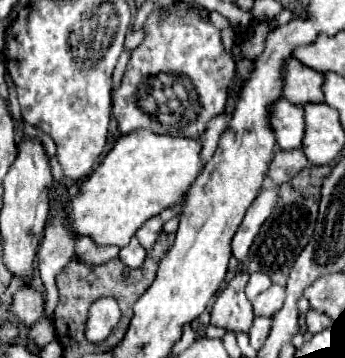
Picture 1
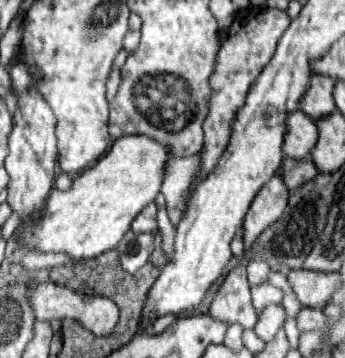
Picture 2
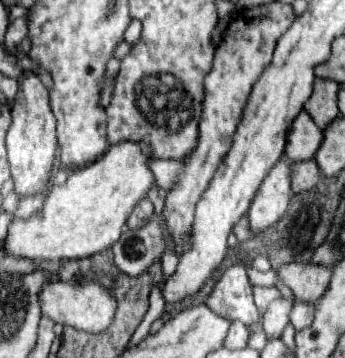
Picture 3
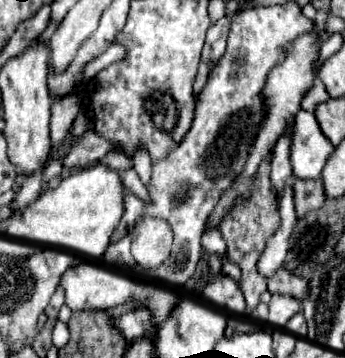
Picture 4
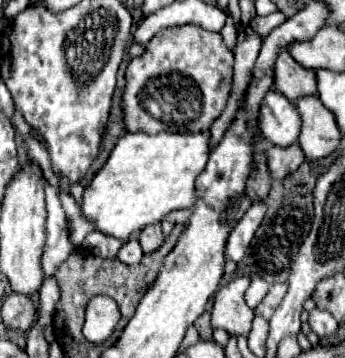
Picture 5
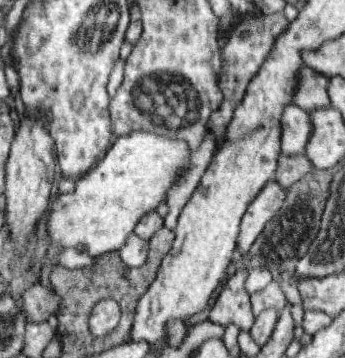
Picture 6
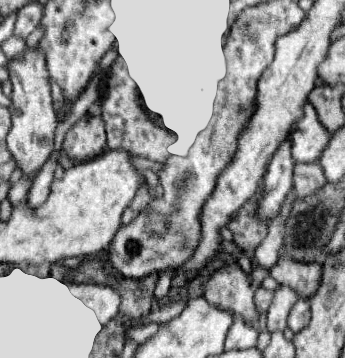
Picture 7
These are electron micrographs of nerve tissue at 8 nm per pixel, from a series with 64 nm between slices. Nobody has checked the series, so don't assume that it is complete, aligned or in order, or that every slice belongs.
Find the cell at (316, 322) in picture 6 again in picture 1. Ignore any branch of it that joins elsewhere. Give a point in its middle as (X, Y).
(316, 322)

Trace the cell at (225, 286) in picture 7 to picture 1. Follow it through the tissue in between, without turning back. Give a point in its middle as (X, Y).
(233, 311)

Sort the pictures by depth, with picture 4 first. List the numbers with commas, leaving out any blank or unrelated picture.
4, 7, 3, 2, 6, 1, 5

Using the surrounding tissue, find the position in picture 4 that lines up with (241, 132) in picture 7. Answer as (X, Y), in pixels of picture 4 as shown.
(238, 145)

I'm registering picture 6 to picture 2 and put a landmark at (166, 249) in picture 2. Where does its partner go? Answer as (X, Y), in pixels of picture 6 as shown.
(166, 249)

